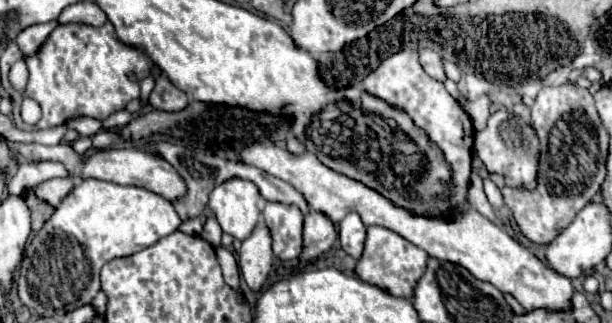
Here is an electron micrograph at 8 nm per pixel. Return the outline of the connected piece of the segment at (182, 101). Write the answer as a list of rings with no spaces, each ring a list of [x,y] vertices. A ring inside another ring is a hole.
[[[162,73],[156,77],[156,87],[150,93],[150,105],[162,111],[182,111],[188,105],[188,97]]]

